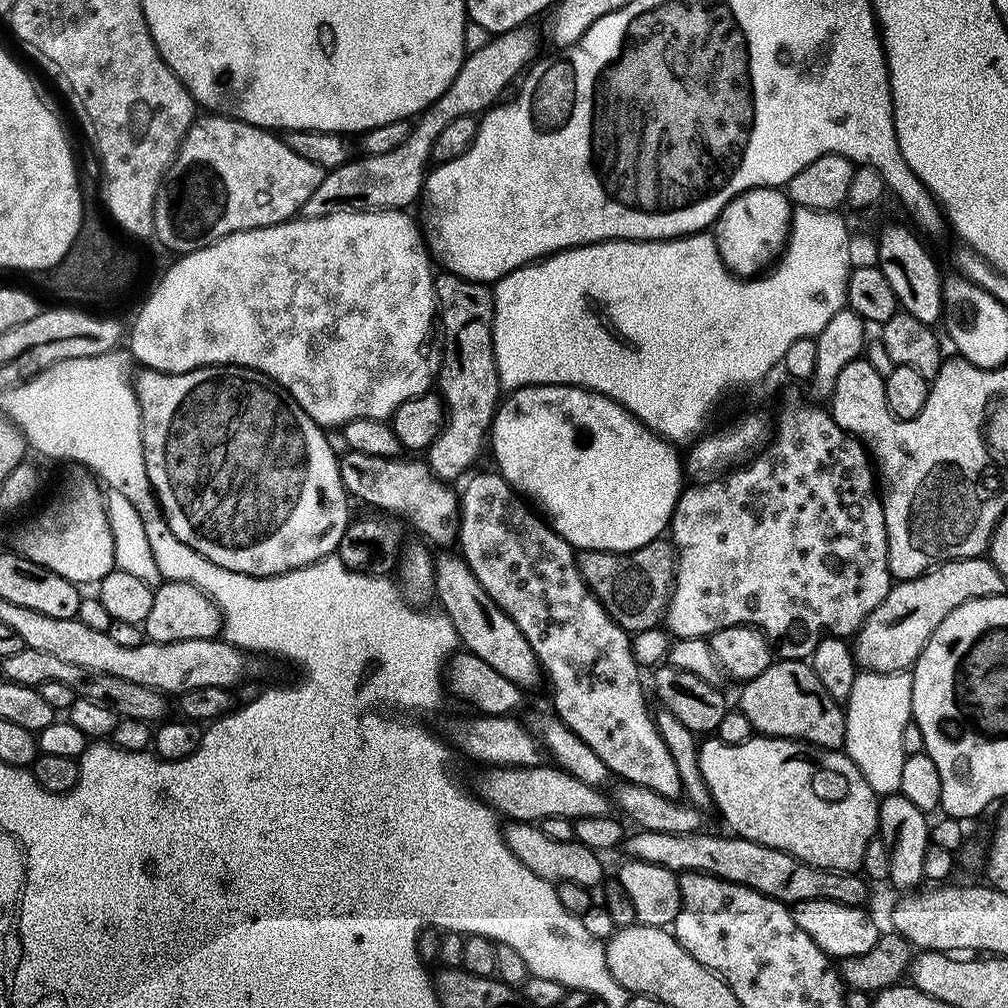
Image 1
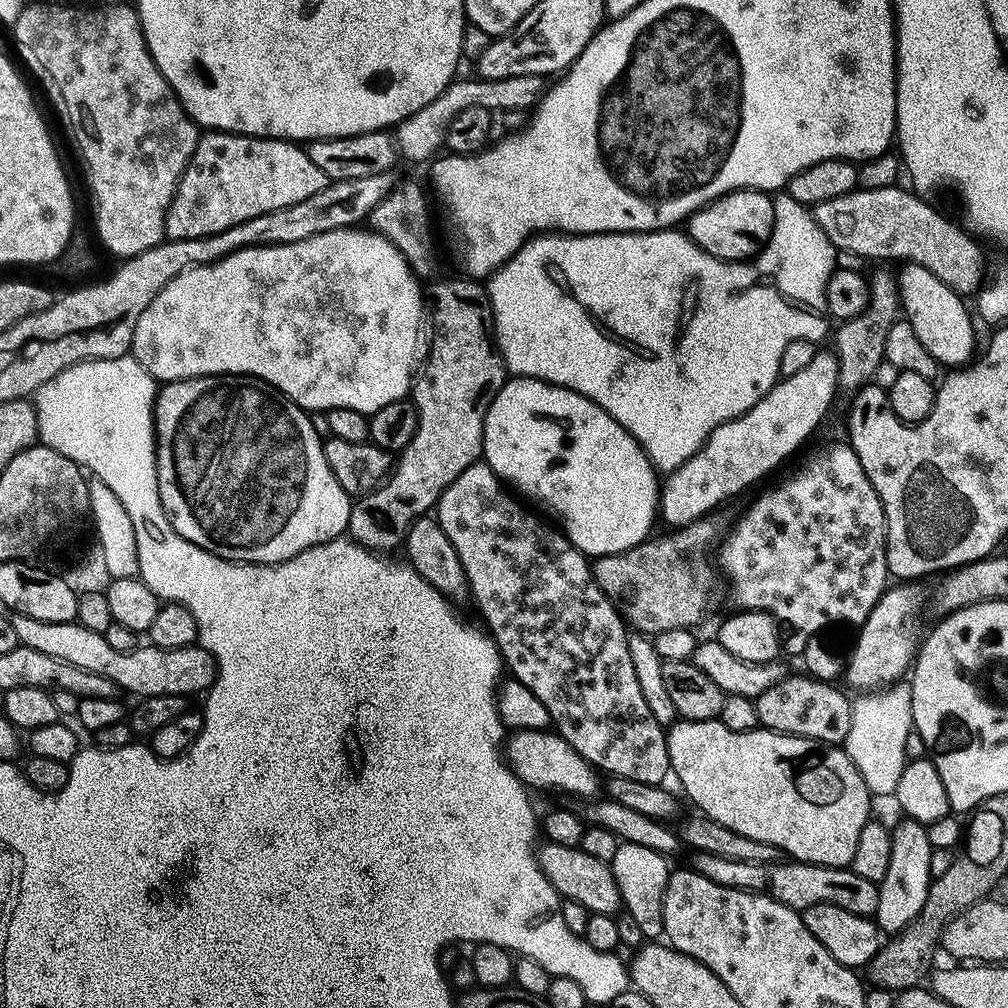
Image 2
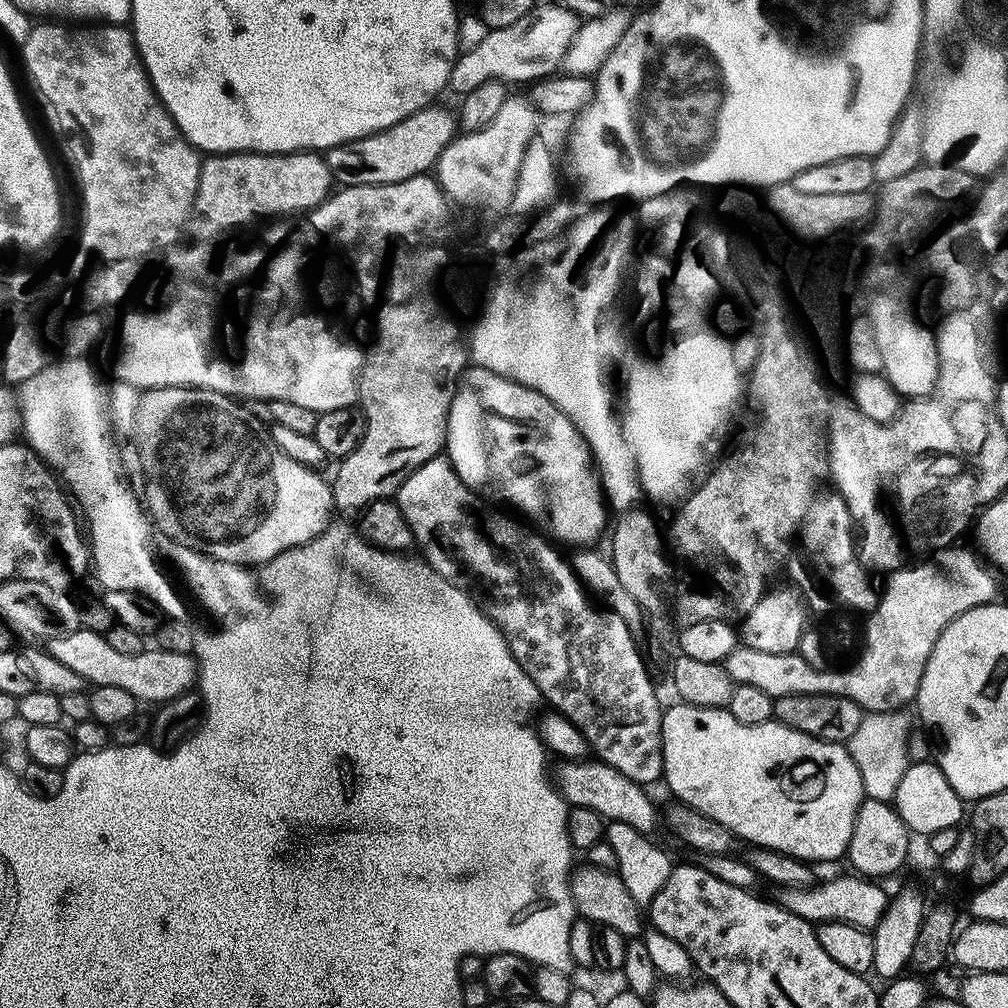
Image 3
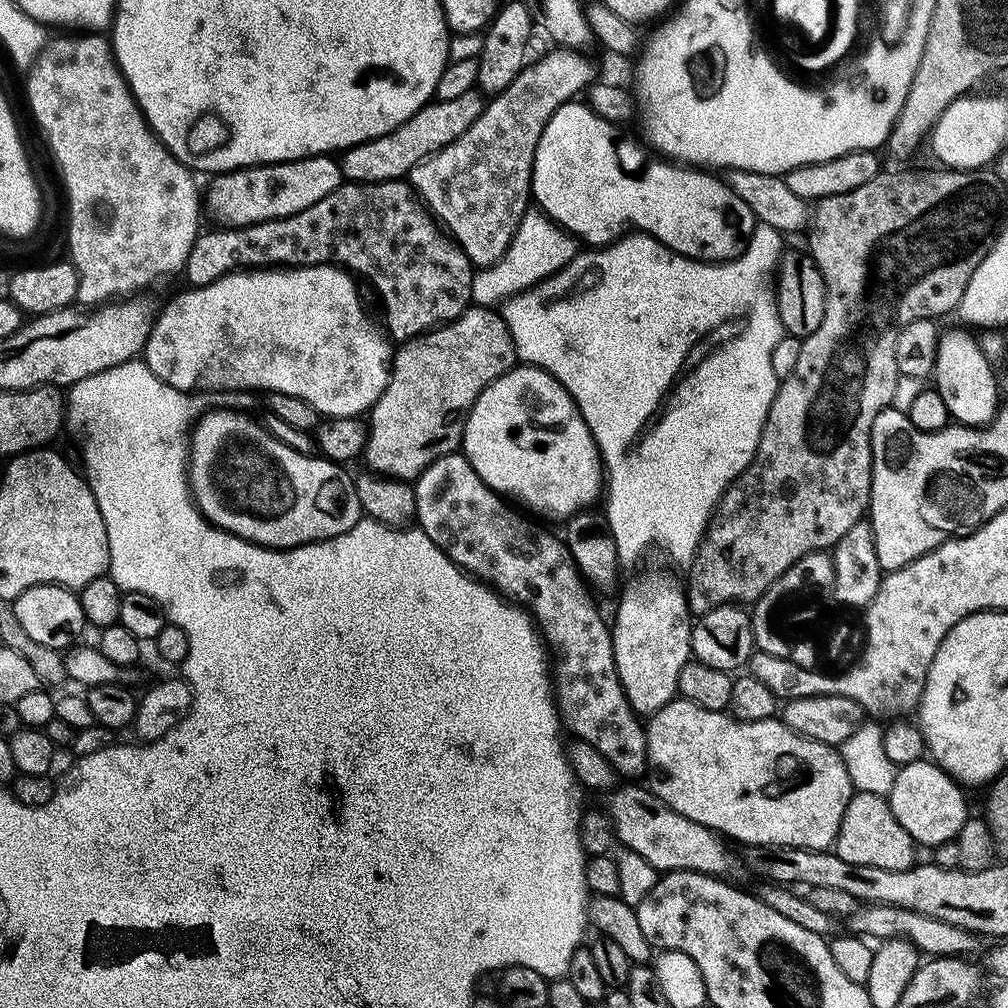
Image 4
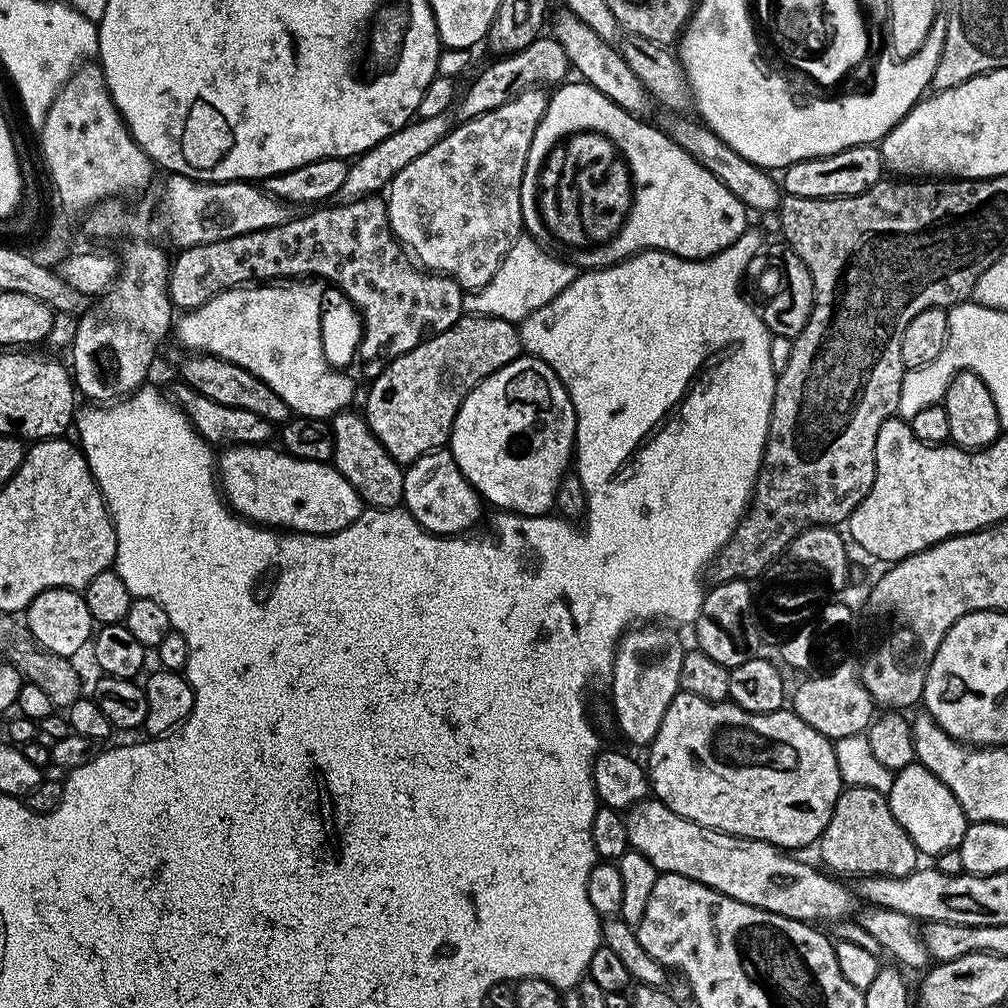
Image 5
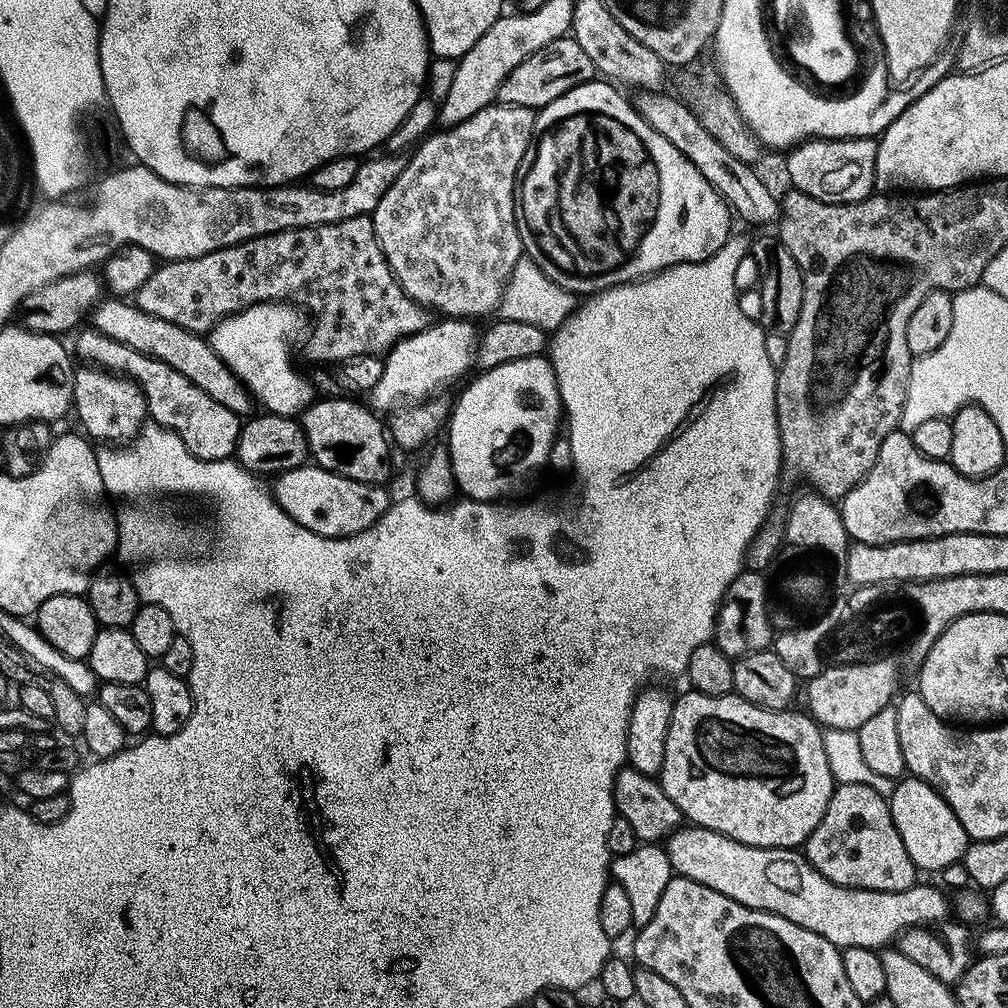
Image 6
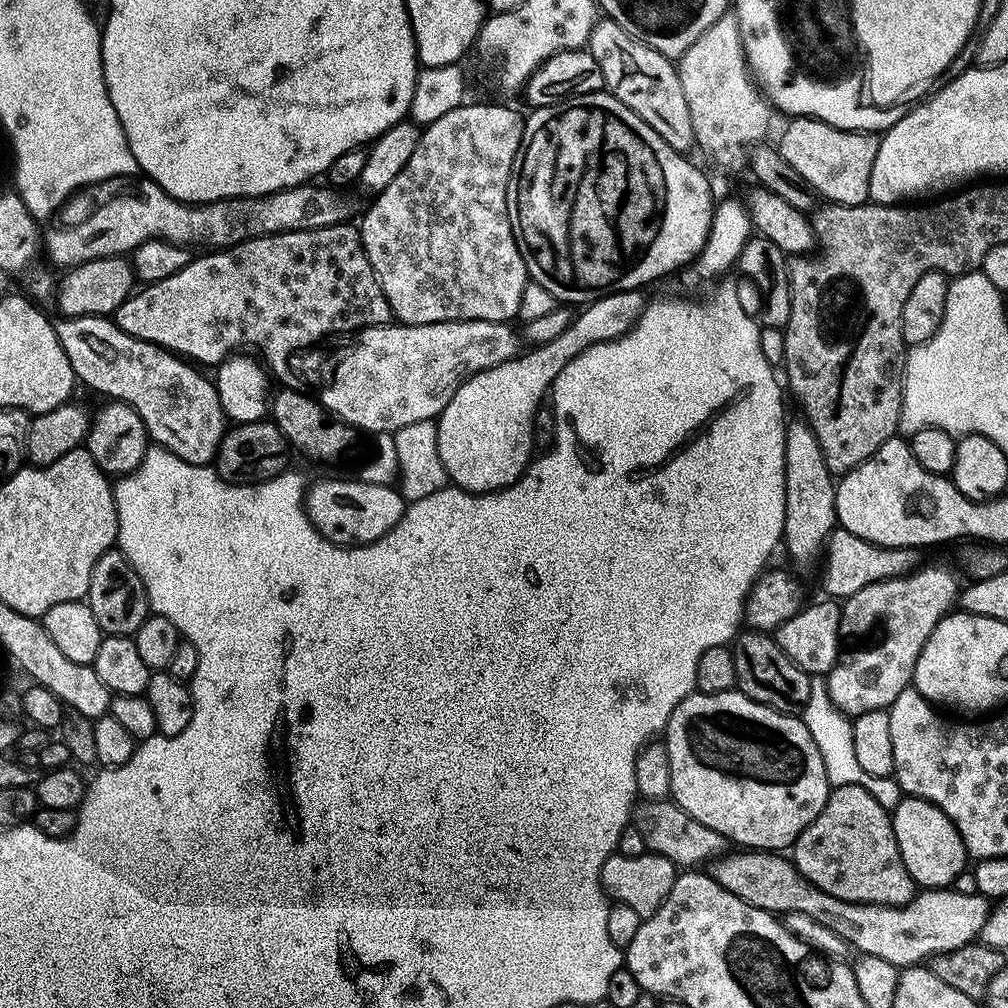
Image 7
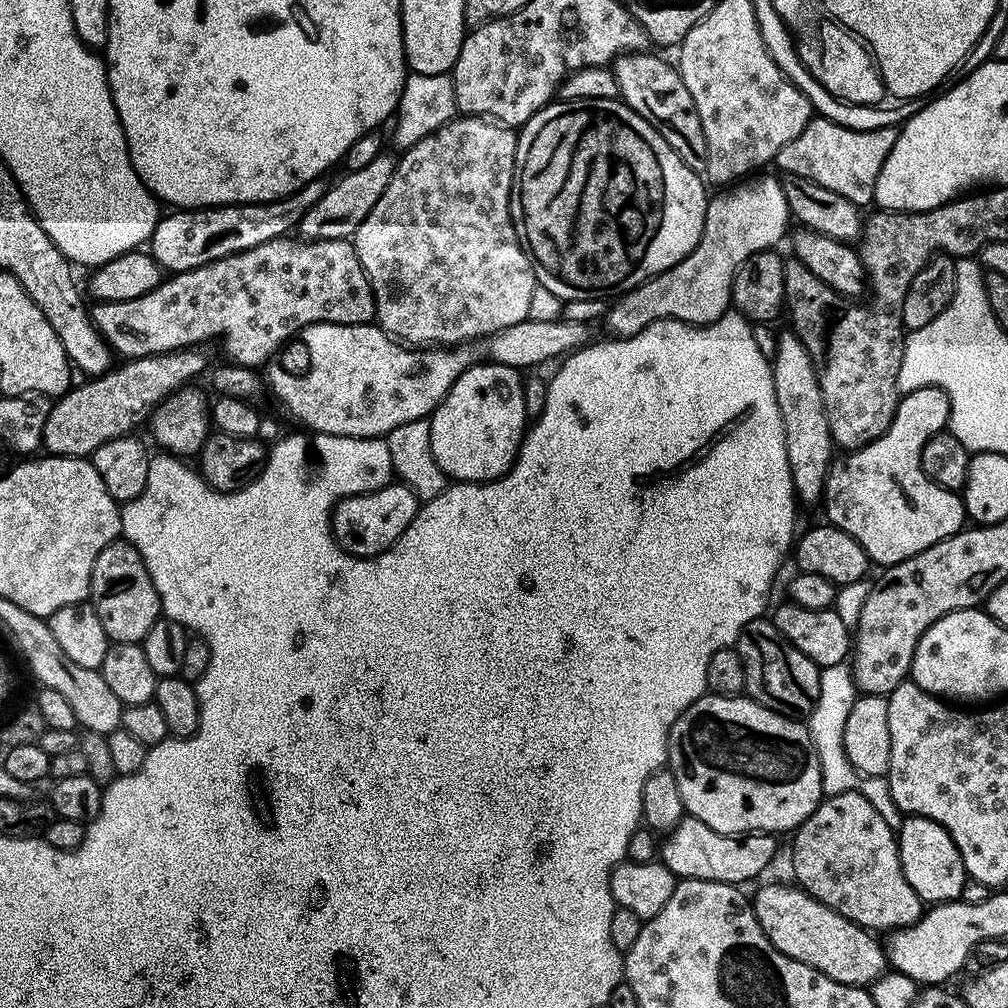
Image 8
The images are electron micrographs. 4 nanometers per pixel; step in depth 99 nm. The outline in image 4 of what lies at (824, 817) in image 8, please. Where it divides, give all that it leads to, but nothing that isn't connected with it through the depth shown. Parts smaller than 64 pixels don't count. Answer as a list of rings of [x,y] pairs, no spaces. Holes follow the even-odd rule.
[[[853,791],[842,814],[842,826],[836,835],[834,850],[845,862],[854,862],[854,866],[878,866],[878,870],[906,870],[918,860],[916,841],[902,830],[887,799],[869,792]]]

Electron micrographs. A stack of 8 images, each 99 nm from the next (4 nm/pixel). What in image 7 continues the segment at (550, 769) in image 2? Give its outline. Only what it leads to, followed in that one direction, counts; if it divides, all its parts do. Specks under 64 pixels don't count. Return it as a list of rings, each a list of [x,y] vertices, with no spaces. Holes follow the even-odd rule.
[[[732,850],[715,861],[716,881],[730,894],[742,898],[750,906],[761,908],[773,914],[797,912],[811,920],[822,922],[826,930],[834,930],[857,953],[874,958],[882,958],[896,968],[910,968],[923,965],[933,957],[956,951],[958,947],[971,944],[979,937],[982,926],[990,911],[990,900],[982,895],[958,894],[953,888],[930,888],[917,891],[916,897],[901,908],[881,904],[855,904],[849,900],[839,900],[814,886],[801,874],[791,859],[782,857],[772,850]]]

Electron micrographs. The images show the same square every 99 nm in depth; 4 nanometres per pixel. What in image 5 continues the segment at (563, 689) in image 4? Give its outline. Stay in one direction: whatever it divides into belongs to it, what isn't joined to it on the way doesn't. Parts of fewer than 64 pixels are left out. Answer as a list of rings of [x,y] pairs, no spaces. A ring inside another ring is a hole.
[[[451,451],[427,452],[403,471],[403,507],[428,532],[436,536],[459,536],[479,522],[482,497],[476,493],[475,486],[466,479],[462,470],[458,470],[458,462],[454,462]]]

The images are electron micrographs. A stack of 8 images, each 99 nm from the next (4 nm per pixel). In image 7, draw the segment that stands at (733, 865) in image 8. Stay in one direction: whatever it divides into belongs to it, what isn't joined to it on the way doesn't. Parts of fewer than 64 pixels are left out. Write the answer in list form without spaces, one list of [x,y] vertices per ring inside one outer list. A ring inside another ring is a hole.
[[[668,798],[641,799],[635,805],[631,823],[640,831],[642,838],[646,838],[649,852],[658,854],[662,858],[670,858],[670,862],[674,862],[684,870],[704,866],[708,859],[711,861],[713,858],[719,858],[726,852],[726,841],[722,834],[718,834],[718,830],[710,830],[710,826],[702,826],[698,818],[690,818],[686,810],[682,810]]]

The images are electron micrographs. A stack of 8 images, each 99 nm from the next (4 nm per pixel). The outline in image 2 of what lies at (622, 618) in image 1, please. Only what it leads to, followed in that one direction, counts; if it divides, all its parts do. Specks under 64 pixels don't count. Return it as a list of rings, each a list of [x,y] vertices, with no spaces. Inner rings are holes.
[[[698,519],[688,527],[669,531],[669,536],[660,536],[657,540],[649,538],[625,552],[598,556],[591,561],[596,585],[635,631],[654,638],[666,630],[695,629],[696,624],[703,622],[712,604],[716,576],[718,580],[713,561],[712,564],[708,561],[717,539],[709,520]],[[695,556],[696,564],[692,561]]]

